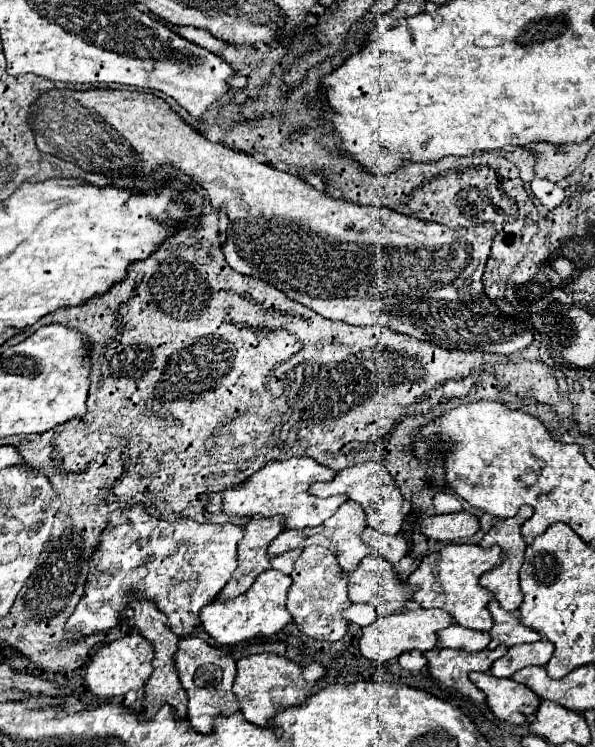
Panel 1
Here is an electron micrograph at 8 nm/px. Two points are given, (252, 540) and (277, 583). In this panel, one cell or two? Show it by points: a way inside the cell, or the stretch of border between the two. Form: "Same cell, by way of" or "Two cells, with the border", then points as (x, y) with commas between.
Two cells, with the border (217, 599), (226, 601), (245, 594), (262, 572), (267, 572), (271, 569), (290, 575)

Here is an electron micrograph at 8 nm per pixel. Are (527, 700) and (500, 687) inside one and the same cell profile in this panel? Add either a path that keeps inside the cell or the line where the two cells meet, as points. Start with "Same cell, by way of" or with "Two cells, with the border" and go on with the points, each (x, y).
Same cell, by way of (523, 697)

